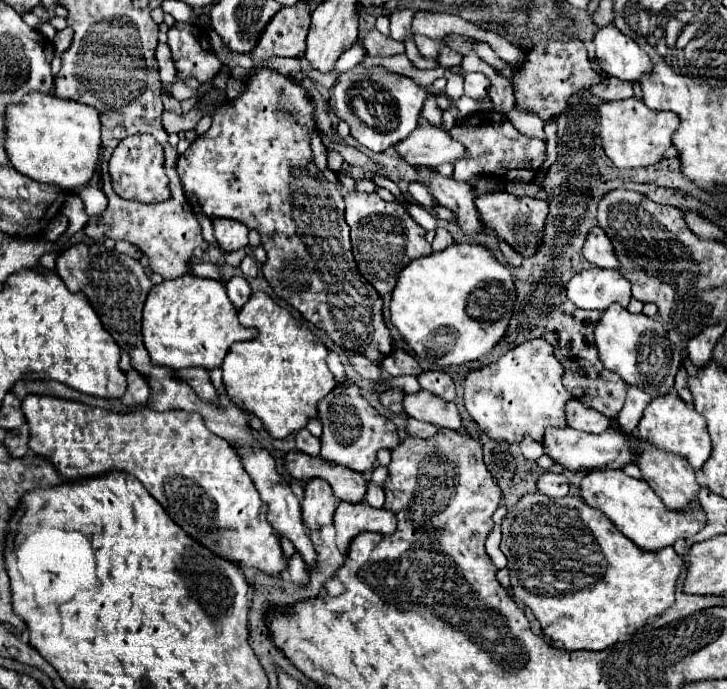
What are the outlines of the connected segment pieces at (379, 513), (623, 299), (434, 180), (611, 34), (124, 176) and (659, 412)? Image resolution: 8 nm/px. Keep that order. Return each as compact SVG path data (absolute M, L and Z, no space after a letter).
M341 502L335 510L333 524L337 528L337 548L345 554L349 542L361 532L393 534L397 528L397 518L391 510L373 508L367 502Z
M583 270L575 274L565 288L567 298L585 310L605 310L613 302L627 306L631 300L631 286L617 270Z
M415 166L415 172L421 180L425 180L433 198L459 216L459 228L465 234L481 232L481 220L471 200L475 198L473 186L469 182L459 182L453 176L441 176L431 166Z
M603 26L595 32L593 44L597 46L597 58L605 64L605 72L627 80L639 82L641 74L651 70L649 56L629 36L621 34L615 26Z
M129 136L125 138L113 152L109 162L109 172L113 176L115 192L125 200L137 202L161 202L169 198L167 176L163 172L163 156L157 140L149 140L149 136Z
M669 392L665 396L657 396L647 404L647 408L643 410L643 418L637 426L637 434L645 442L649 442L661 450L681 454L683 458L687 458L687 462L695 470L699 470L711 454L711 438L707 434L705 418L701 418L701 414L697 414L691 404L681 402L681 398L675 392Z

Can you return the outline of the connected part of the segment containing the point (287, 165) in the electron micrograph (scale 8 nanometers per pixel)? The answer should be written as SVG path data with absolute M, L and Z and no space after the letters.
M257 66L255 72L257 74L253 74L251 78L245 80L245 88L239 94L239 98L227 100L225 104L215 108L215 112L211 116L211 128L203 136L199 136L189 146L189 150L185 154L179 156L179 178L181 178L183 190L193 192L197 196L197 200L201 202L203 212L209 218L235 218L235 220L243 222L247 228L255 228L261 234L263 248L267 252L267 262L263 264L263 274L265 274L267 282L273 286L273 290L279 298L283 298L293 308L297 308L309 322L313 322L317 328L325 330L329 336L331 334L345 334L345 338L343 338L345 348L351 348L355 352L365 354L367 358L371 358L375 362L381 362L381 358L385 354L389 354L389 350L393 350L391 332L389 332L389 328L385 326L385 320L383 320L383 300L377 294L377 290L357 270L357 264L355 264L355 258L353 258L353 252L351 252L349 226L345 222L345 202L343 202L343 194L341 194L341 182L339 182L339 176L327 166L327 148L321 140L321 132L317 130L313 98L301 86L299 80L291 80L289 76L279 74L279 72L275 72L267 66Z

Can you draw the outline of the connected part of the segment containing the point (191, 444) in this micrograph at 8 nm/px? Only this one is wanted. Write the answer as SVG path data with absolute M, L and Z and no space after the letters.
M37 394L23 398L23 412L31 428L29 448L39 456L49 458L63 478L77 480L85 476L99 476L111 470L133 474L187 534L191 534L215 554L235 560L243 568L255 566L269 574L279 574L285 570L287 562L283 560L279 536L267 520L267 504L259 498L259 492L241 466L241 458L237 458L233 446L225 438L209 432L199 414L183 410L157 412L149 406L141 406L137 412L117 412L93 408L75 400Z

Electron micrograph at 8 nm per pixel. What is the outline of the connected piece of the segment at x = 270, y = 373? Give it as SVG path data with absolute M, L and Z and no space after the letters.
M265 292L251 294L249 302L239 310L239 322L243 326L257 328L259 334L255 340L237 342L229 348L229 354L225 356L225 360L221 364L223 384L227 386L227 394L235 402L239 402L239 406L253 412L257 418L261 418L263 426L269 430L269 434L273 438L285 438L291 432L305 428L307 420L317 416L317 402L321 398L325 398L325 394L329 394L329 390L333 390L333 384L335 384L335 378L325 362L325 358L327 358L325 344L315 334L313 334L313 340L311 340L311 336L305 336L309 332L309 328L301 326L301 322L297 318L293 318L285 308L281 308Z

